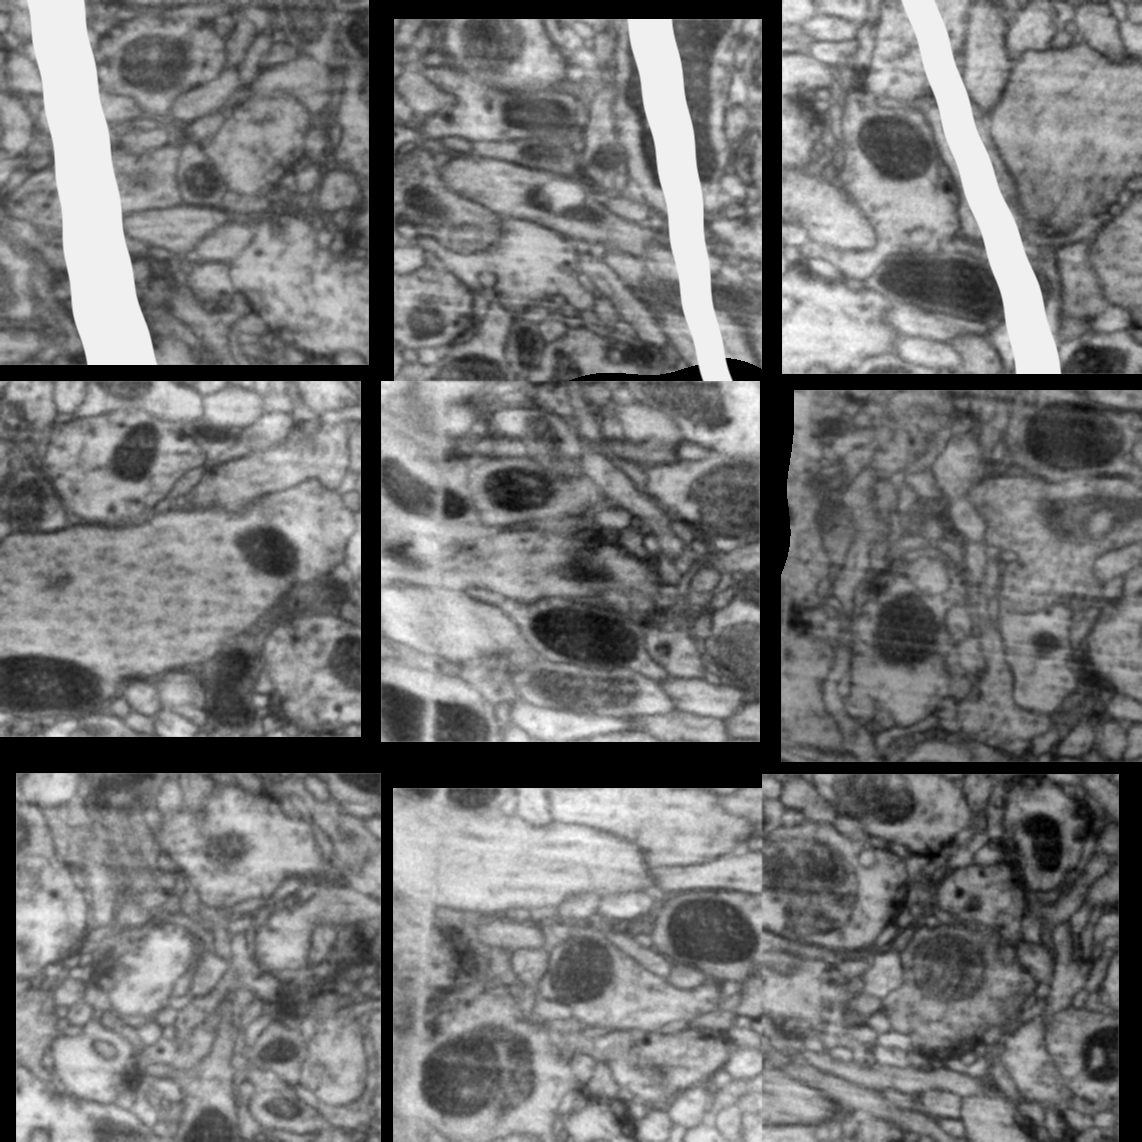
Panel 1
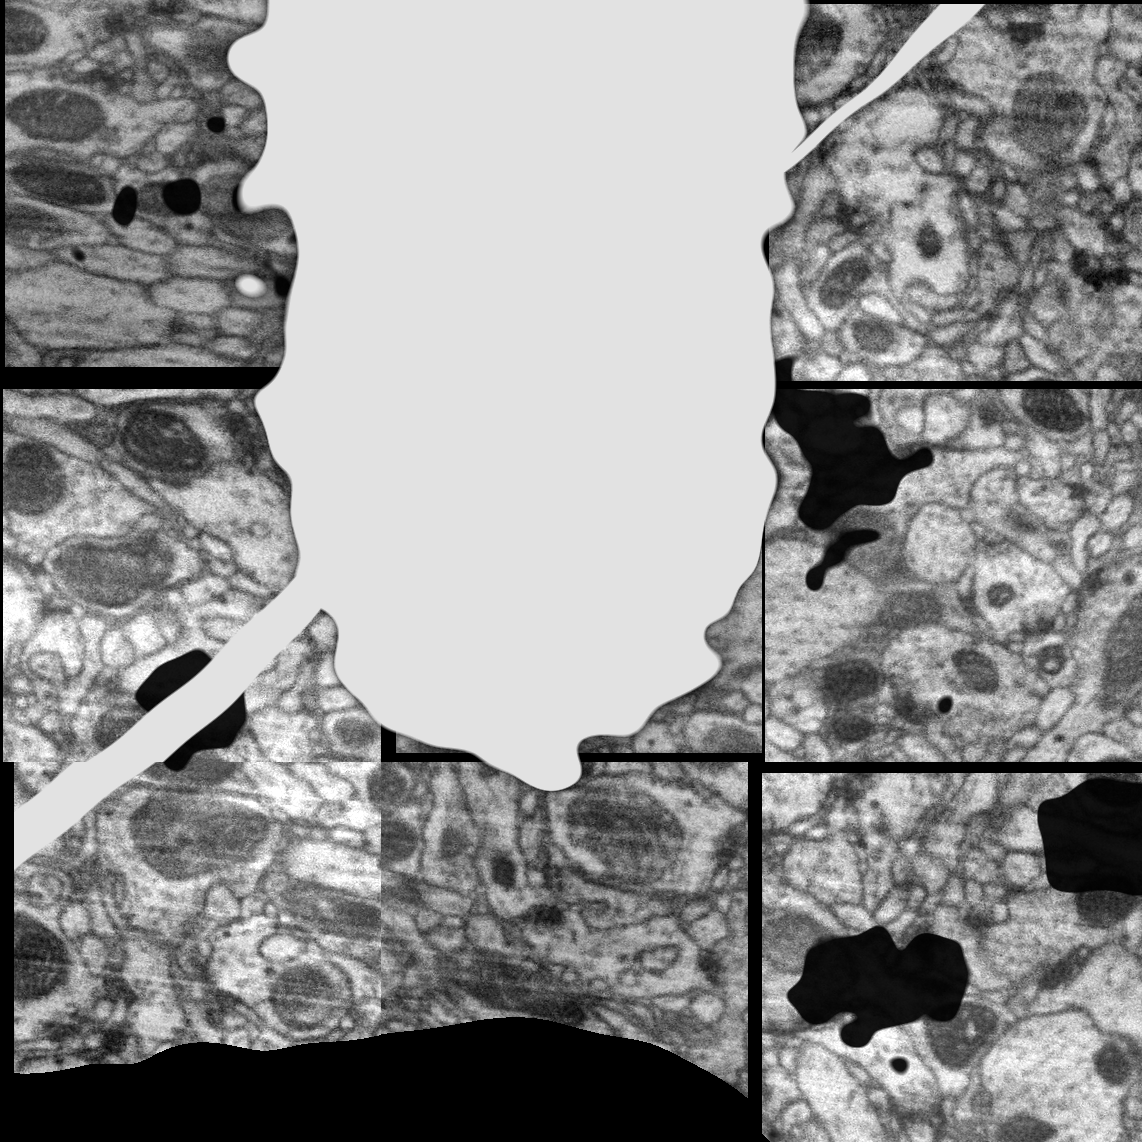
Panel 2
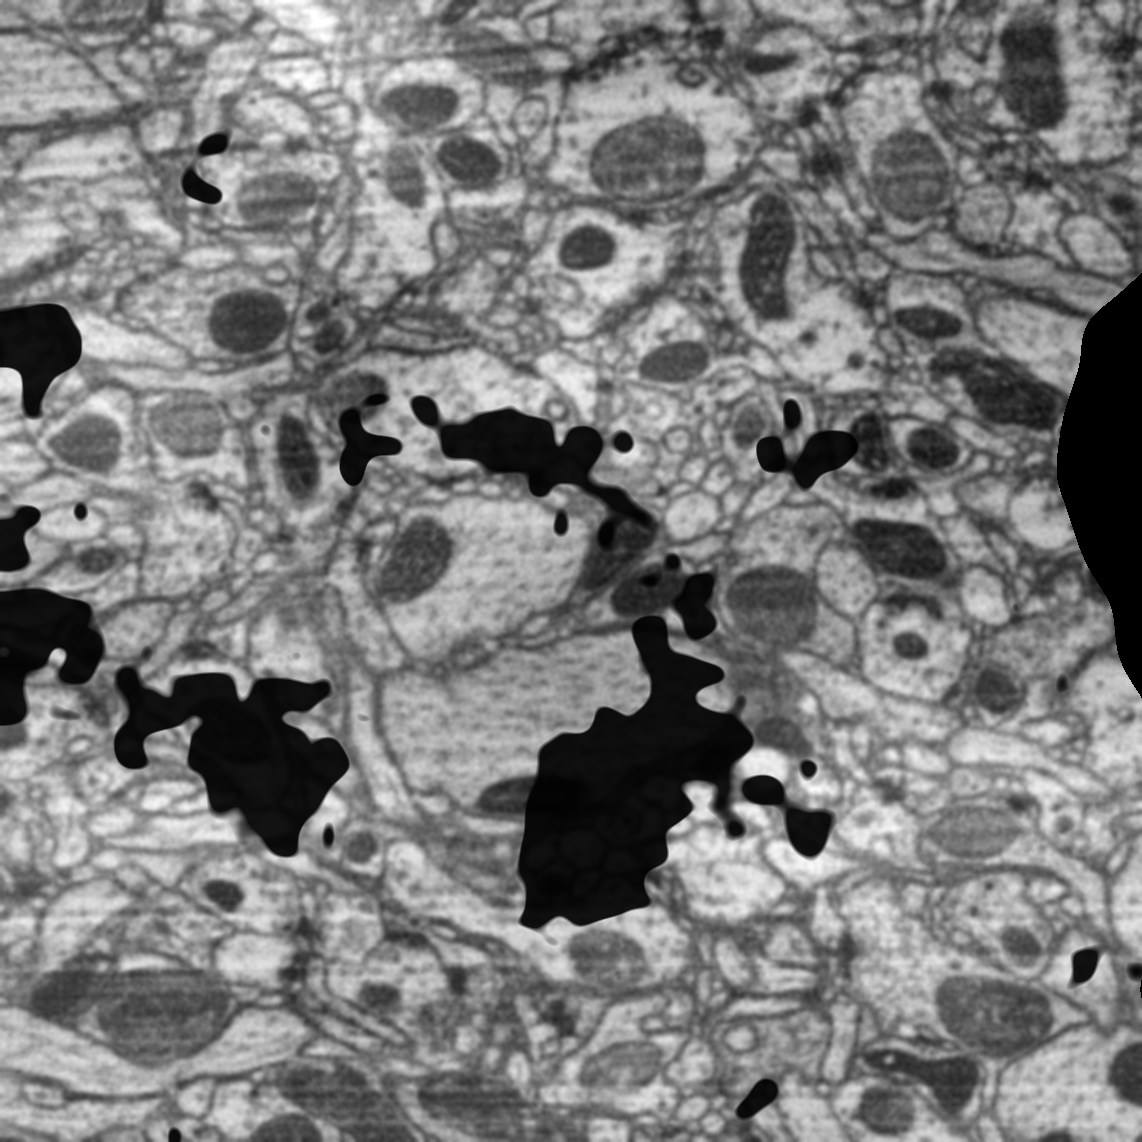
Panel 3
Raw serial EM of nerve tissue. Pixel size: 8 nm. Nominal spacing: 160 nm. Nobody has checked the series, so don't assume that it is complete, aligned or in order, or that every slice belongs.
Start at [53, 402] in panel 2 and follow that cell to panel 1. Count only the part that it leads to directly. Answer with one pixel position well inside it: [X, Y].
[626, 906]

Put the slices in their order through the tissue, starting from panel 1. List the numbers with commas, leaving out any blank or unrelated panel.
1, 2, 3

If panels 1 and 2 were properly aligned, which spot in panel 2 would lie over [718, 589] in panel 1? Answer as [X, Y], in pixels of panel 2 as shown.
[194, 137]

